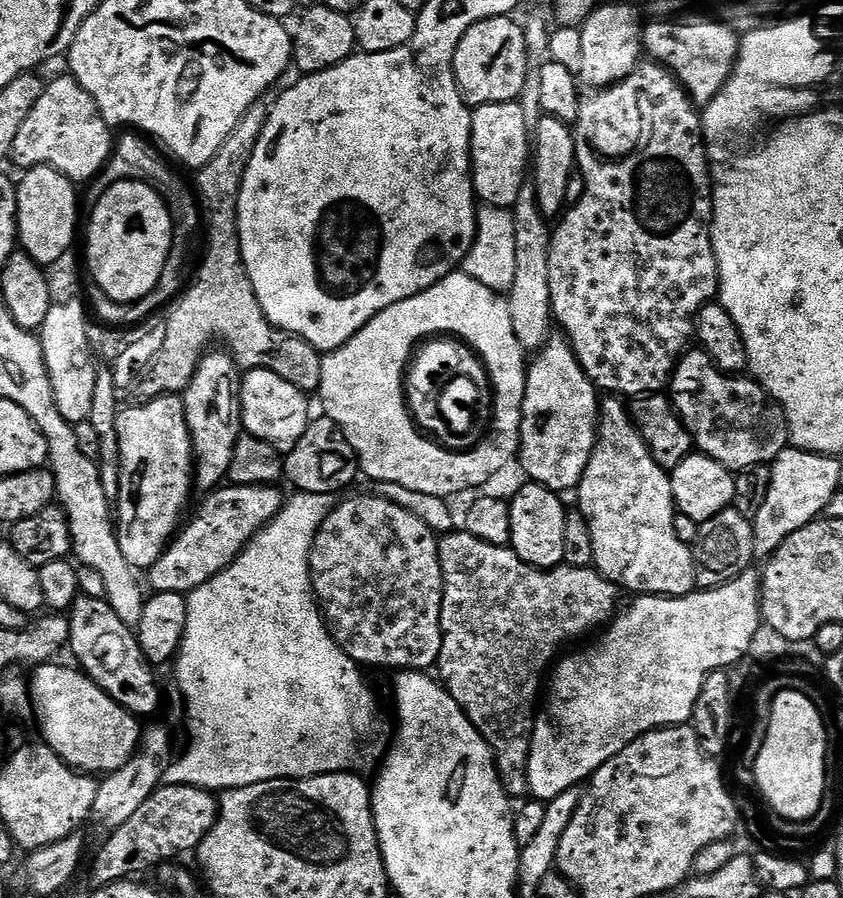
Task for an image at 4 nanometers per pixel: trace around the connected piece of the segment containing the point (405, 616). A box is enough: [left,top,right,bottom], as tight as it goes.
[308,494,444,672]

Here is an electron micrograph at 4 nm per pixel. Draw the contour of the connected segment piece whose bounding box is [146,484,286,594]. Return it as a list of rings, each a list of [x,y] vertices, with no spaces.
[[[228,484],[207,493],[200,509],[193,514],[192,521],[190,516],[187,523],[177,531],[172,543],[164,549],[158,562],[147,569],[147,587],[152,592],[162,594],[187,594],[210,582],[210,578],[231,566],[240,557],[245,546],[256,537],[256,533],[280,513],[286,499],[285,493],[280,493],[280,490],[274,484]]]

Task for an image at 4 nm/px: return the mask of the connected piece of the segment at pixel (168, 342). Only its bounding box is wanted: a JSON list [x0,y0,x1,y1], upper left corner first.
[135,99,322,404]

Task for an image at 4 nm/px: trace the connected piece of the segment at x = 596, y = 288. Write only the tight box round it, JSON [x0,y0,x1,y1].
[550,62,720,398]

